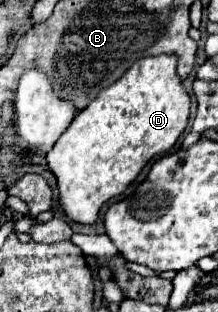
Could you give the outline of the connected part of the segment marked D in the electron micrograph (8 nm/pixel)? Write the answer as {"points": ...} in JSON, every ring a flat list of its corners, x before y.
{"points":[[175,55,139,59,113,85,101,89,45,157,57,177,67,217,95,223,103,203,121,195,153,157,169,153,177,143,189,121,189,105,191,97,177,75]]}

